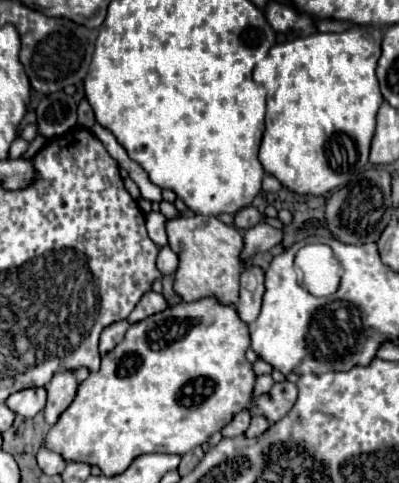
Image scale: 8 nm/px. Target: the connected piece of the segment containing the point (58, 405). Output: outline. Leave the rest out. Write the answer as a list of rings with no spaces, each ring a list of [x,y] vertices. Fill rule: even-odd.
[[[61,371],[57,373],[49,383],[47,383],[47,405],[43,409],[45,413],[45,421],[49,425],[53,425],[59,415],[71,405],[71,401],[75,399],[75,393],[77,393],[77,379],[71,371]]]

